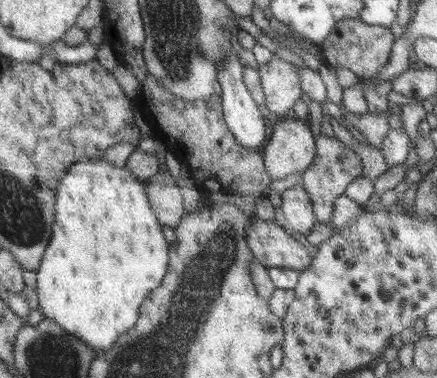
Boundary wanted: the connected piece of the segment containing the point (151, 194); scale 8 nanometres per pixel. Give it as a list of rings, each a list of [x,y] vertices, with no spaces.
[[[169,171],[154,174],[146,183],[146,195],[159,222],[176,229],[187,211],[184,209],[182,190]]]

